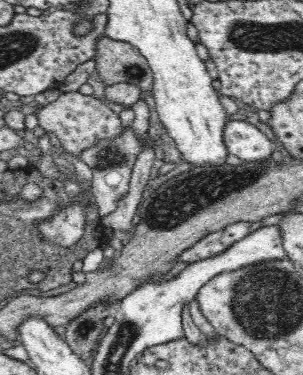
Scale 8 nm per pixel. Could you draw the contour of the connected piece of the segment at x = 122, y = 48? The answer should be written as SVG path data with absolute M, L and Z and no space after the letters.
M103 35L95 45L94 72L107 86L116 83L135 84L142 93L152 88L152 71L146 58L128 42L112 41Z

